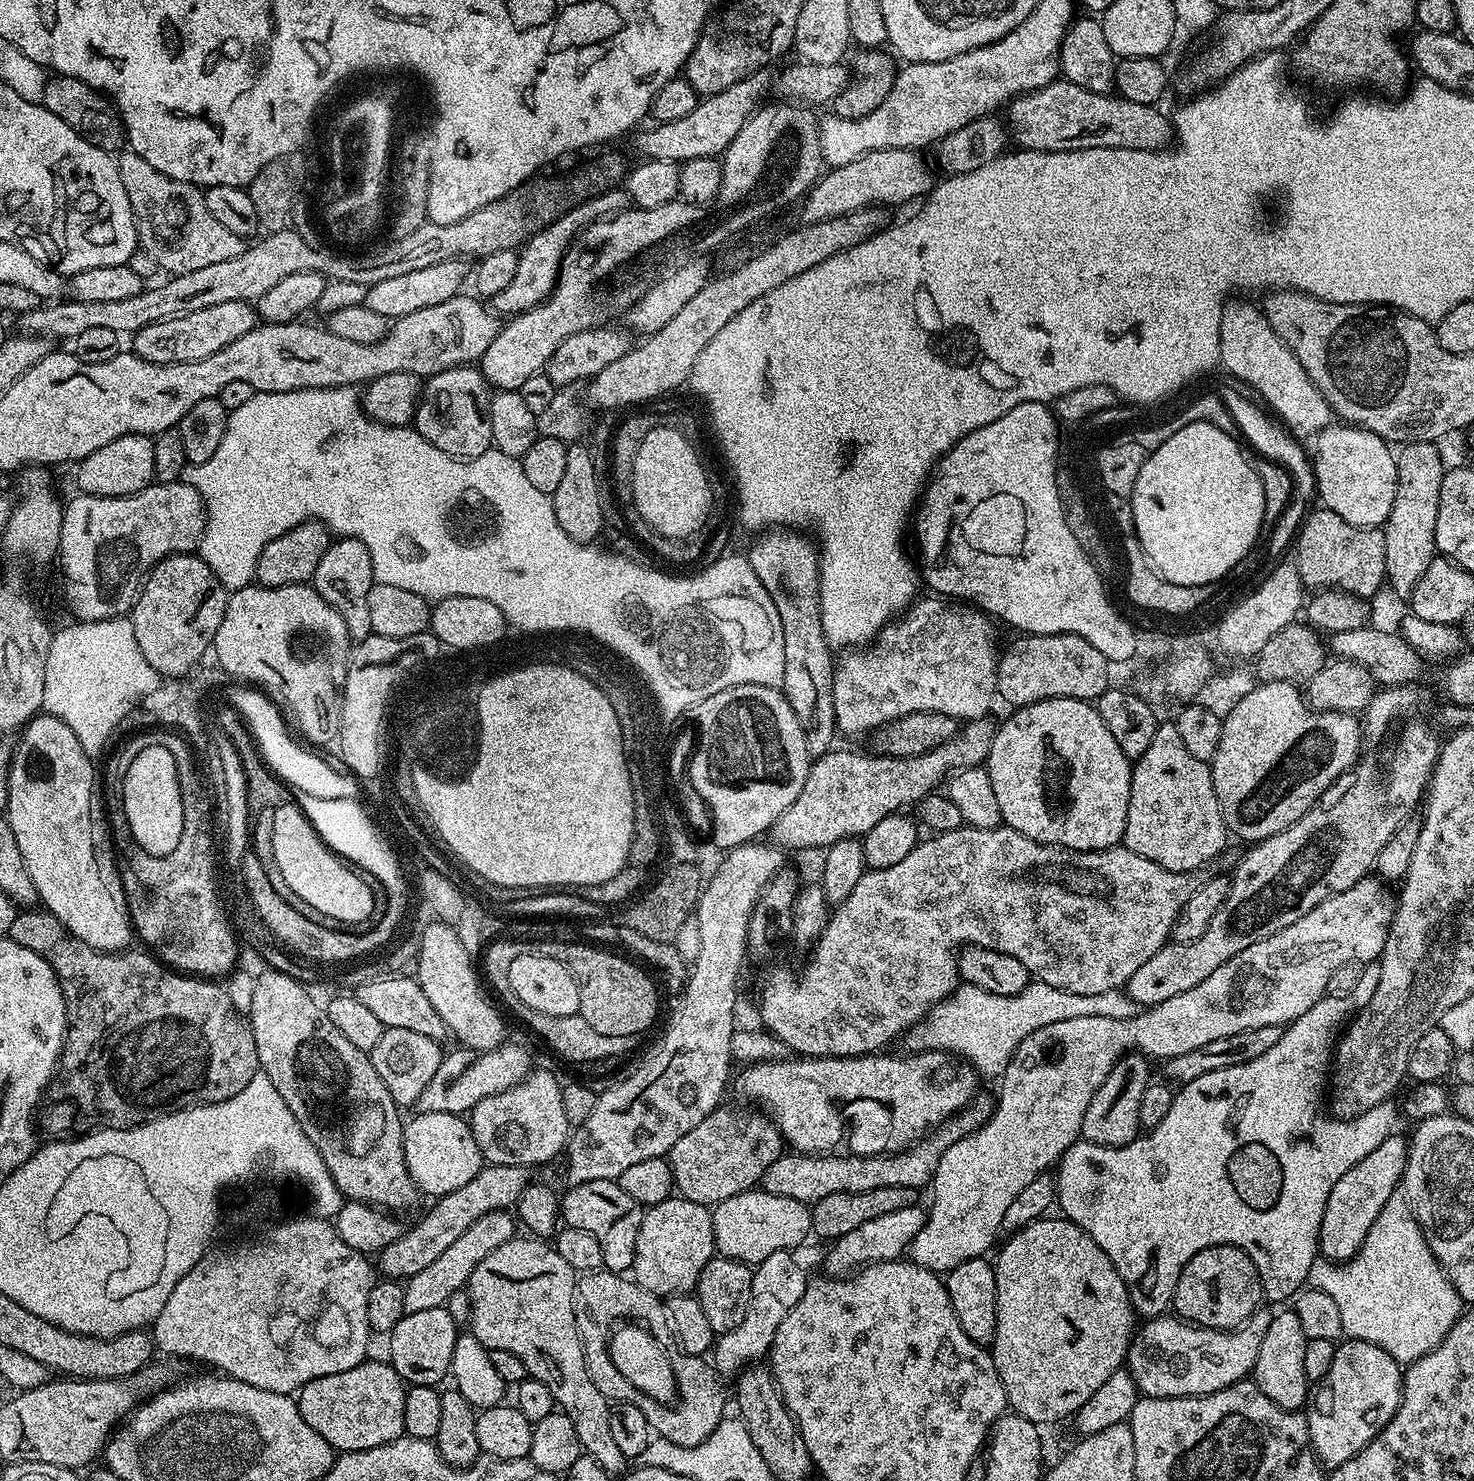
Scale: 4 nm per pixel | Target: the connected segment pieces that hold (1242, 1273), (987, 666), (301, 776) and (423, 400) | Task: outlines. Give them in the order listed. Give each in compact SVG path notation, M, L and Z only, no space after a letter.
M1229 1244L1207 1247L1183 1267L1173 1292L1173 1311L1181 1319L1204 1328L1231 1331L1244 1324L1261 1305L1260 1272L1240 1247Z
M932 598L936 600L917 599L915 603L899 613L898 618L893 618L884 625L883 630L867 645L855 650L848 650L844 656L834 664L834 714L836 715L836 727L841 733L848 736L864 736L884 727L885 724L893 724L898 718L909 716L912 712L941 712L947 716L953 716L957 722L969 720L982 720L989 715L992 708L992 700L997 699L996 672L998 663L998 650L996 652L996 628L997 625L985 613L975 606L969 606L964 602L953 602L948 598Z
M248 686L236 687L240 688L236 688L232 692L231 707L239 712L245 724L248 725L248 730L252 733L252 738L256 742L257 749L264 763L268 765L269 769L271 769L285 785L291 786L291 784L293 784L293 786L296 787L295 791L297 793L314 795L315 798L353 798L354 791L352 791L351 784L353 781L349 779L339 767L337 767L338 769L331 768L322 757L315 756L312 752L307 752L307 750L312 750L305 747L305 745L293 735L289 725L286 723L285 717L282 715L281 709L277 707L263 691L253 690Z
M476 366L443 368L423 381L420 400L416 404L414 427L430 446L438 446L446 454L466 460L492 448L488 402L490 385Z

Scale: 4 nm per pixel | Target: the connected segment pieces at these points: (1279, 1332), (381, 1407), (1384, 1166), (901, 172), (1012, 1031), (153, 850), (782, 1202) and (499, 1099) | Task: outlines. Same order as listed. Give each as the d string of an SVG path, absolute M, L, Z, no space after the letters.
M1293 1310L1273 1315L1266 1326L1266 1334L1262 1334L1262 1346L1258 1346L1256 1365L1250 1373L1255 1380L1258 1390L1270 1398L1287 1412L1303 1409L1310 1400L1310 1382L1306 1378L1303 1358L1309 1339L1304 1336L1298 1314Z
M365 1359L363 1364L350 1370L342 1370L342 1374L314 1378L298 1393L300 1413L306 1426L318 1430L337 1453L370 1450L405 1435L406 1382L393 1370L391 1363L372 1359Z
M1393 1134L1373 1150L1366 1154L1358 1166L1350 1166L1338 1182L1334 1182L1334 1190L1330 1190L1330 1198L1326 1198L1326 1210L1322 1214L1320 1227L1319 1255L1333 1262L1348 1262L1355 1257L1362 1246L1370 1226L1374 1226L1374 1218L1382 1211L1382 1206L1394 1194L1396 1188L1401 1187L1408 1161L1409 1141L1399 1134Z
M914 148L874 150L862 154L862 158L854 158L854 162L846 162L846 166L825 171L803 197L799 205L799 223L826 222L863 208L908 204L911 200L927 197L934 187L934 179L933 165L924 161L924 155L923 151Z
M1032 982L1024 991L1013 996L990 994L973 984L961 983L956 991L931 1012L921 1023L909 1028L903 1037L909 1053L950 1052L968 1061L981 1077L1004 1075L1010 1058L1018 1046L1034 1030L1050 1026L1050 1022L1067 1022L1070 1018L1130 1018L1138 1012L1138 1005L1127 991L1115 988L1106 994L1070 994L1049 984Z
M145 743L142 754L129 759L124 775L124 809L132 844L140 847L148 858L159 858L173 852L178 846L178 838L182 838L185 807L182 774L176 768L175 751L164 744Z
M753 1190L734 1194L711 1209L716 1252L731 1260L741 1260L749 1266L758 1266L774 1250L793 1248L805 1243L812 1232L812 1213L809 1205L794 1198L782 1198L773 1192Z
M537 1067L528 1073L520 1084L510 1086L510 1090L502 1090L498 1094L490 1094L490 1098L482 1098L472 1107L470 1123L474 1142L478 1142L478 1150L484 1155L488 1164L509 1164L510 1166L533 1166L544 1164L556 1155L565 1151L570 1139L570 1125L566 1118L565 1107L562 1106L562 1080L552 1072Z

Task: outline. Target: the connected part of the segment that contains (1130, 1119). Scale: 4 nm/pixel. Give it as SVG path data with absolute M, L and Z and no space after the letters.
M1134 1051L1128 1053L1117 1062L1106 1074L1106 1082L1094 1090L1094 1098L1090 1098L1090 1106L1086 1106L1086 1114L1082 1118L1083 1139L1092 1144L1107 1148L1121 1148L1141 1135L1142 1129L1138 1118L1138 1106L1142 1106L1142 1094L1146 1094L1146 1086L1153 1079L1148 1069L1149 1057Z

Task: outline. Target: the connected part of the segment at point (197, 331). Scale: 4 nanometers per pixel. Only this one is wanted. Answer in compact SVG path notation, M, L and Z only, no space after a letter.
M247 300L238 302L218 302L218 306L206 306L206 310L194 310L194 314L182 314L169 320L159 320L131 337L131 351L137 356L159 364L194 362L210 358L222 346L230 346L234 338L242 338L250 329L256 327L258 317L255 307Z

